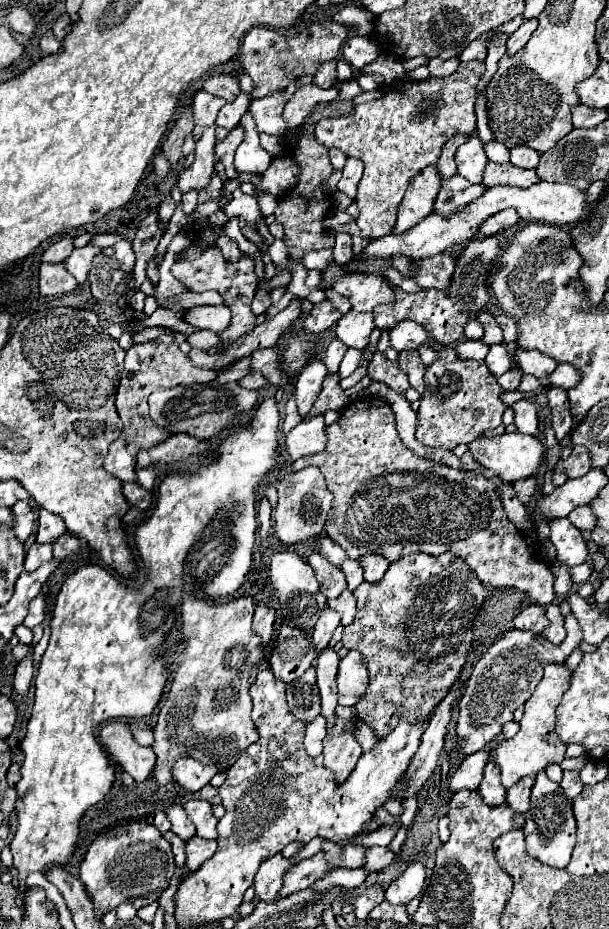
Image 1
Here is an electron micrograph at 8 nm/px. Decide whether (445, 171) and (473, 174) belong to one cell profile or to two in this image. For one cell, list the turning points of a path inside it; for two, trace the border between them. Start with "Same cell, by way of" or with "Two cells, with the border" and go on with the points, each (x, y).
Two cells, with the border (457, 175), (455, 161), (457, 149), (462, 144), (465, 144), (468, 140), (470, 140), (470, 138), (474, 134)

